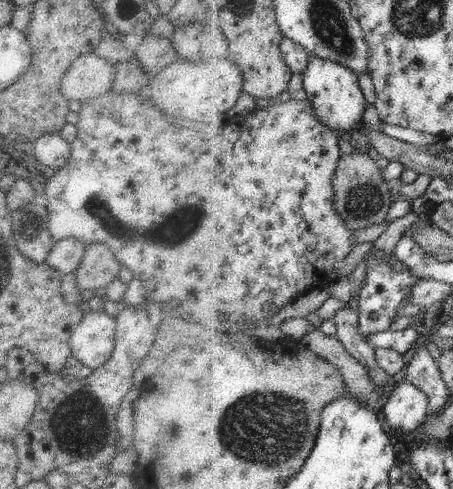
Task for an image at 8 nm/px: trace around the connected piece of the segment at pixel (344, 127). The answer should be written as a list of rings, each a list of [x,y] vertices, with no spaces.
[[[312,56],[308,70],[304,74],[308,99],[314,105],[316,116],[337,134],[348,137],[354,130],[360,130],[369,100],[361,85],[361,76],[351,68]]]

